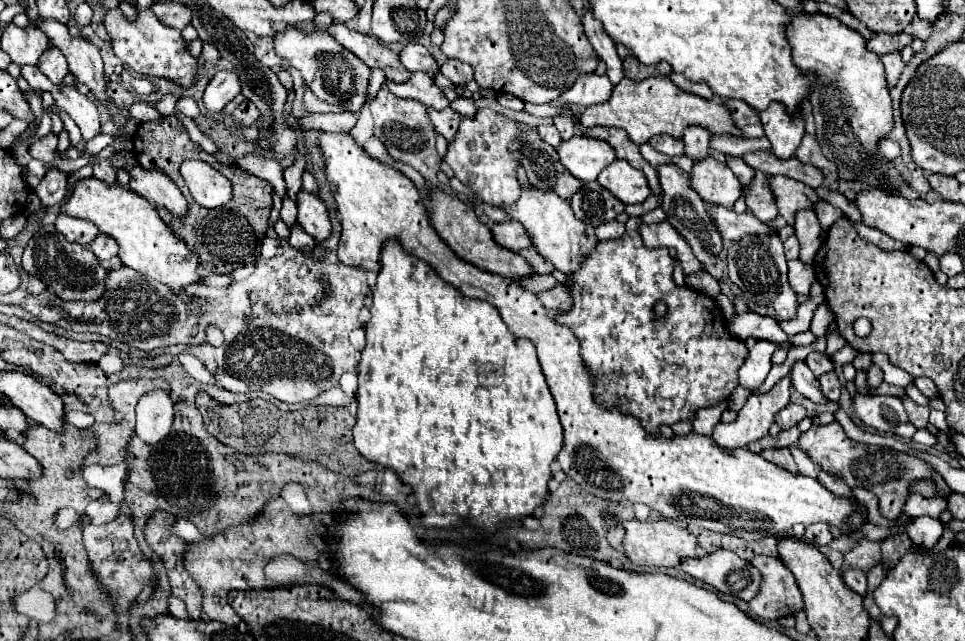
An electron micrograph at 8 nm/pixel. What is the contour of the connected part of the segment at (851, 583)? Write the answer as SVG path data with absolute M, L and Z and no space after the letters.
M846 570L842 574L842 578L844 578L844 582L846 582L846 586L850 590L854 590L860 596L866 596L866 574L864 572L860 572L860 570Z

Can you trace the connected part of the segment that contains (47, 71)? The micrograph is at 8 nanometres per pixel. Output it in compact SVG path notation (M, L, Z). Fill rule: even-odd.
M48 48L40 58L38 68L42 70L44 76L52 80L52 84L60 84L62 78L68 74L68 62L58 48Z

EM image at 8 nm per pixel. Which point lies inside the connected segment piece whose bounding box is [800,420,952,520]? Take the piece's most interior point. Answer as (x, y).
(887, 473)

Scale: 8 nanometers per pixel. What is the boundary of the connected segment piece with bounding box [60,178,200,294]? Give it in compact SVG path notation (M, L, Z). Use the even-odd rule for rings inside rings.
M84 178L84 182L76 182L76 188L60 212L92 220L100 232L112 236L120 244L118 256L124 266L166 284L174 294L186 294L188 286L200 282L200 274L196 272L200 266L198 256L188 250L184 240L176 238L172 228L160 218L156 206L142 196L136 196L132 190L118 184L108 186L96 178Z

